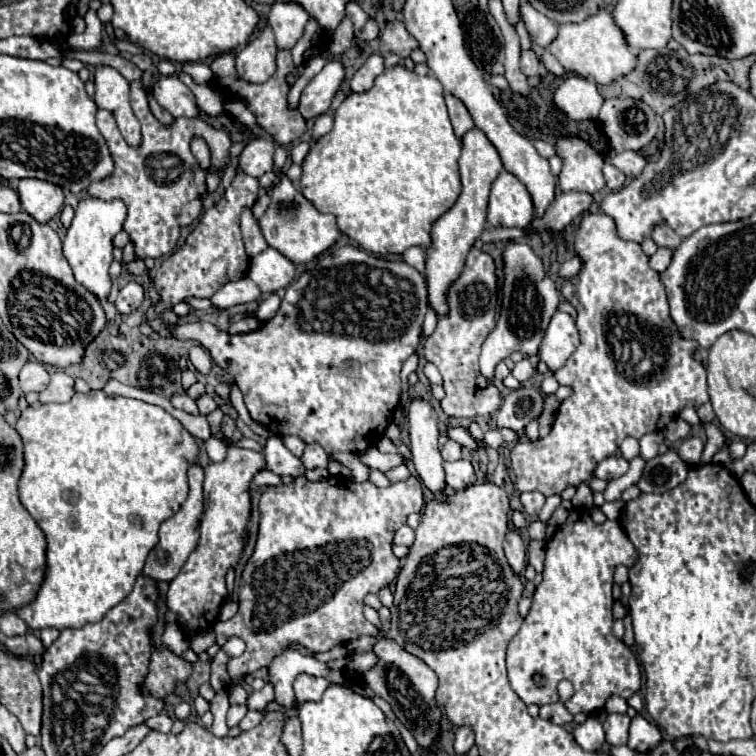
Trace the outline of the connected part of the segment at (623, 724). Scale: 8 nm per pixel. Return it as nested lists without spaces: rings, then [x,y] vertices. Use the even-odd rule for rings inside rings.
[[[610,713],[606,723],[604,723],[604,731],[606,731],[606,741],[612,745],[622,745],[628,739],[628,725],[630,725],[630,717],[626,713]]]

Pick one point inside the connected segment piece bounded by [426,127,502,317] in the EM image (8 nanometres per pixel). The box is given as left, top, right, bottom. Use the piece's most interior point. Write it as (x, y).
(453, 235)

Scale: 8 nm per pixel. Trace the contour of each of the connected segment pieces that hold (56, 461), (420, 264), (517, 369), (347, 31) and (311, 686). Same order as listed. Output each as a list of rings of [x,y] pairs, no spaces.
[[[90,391],[86,395],[76,393],[68,403],[46,403],[46,405],[30,405],[28,409],[22,411],[16,431],[22,437],[24,443],[24,469],[18,481],[18,493],[22,505],[28,509],[28,513],[34,517],[38,527],[46,535],[46,573],[40,589],[36,591],[36,597],[14,609],[14,613],[30,627],[30,629],[44,629],[44,627],[54,627],[54,629],[78,629],[86,623],[98,623],[114,605],[124,601],[128,593],[134,587],[136,577],[140,575],[144,561],[152,547],[158,543],[158,527],[162,521],[172,517],[180,505],[184,503],[188,495],[188,477],[186,471],[190,465],[196,463],[198,457],[198,445],[194,437],[182,427],[180,421],[176,421],[172,415],[168,415],[162,407],[148,405],[138,399],[126,399],[120,395],[104,395],[104,391]]]
[[[411,247],[402,254],[402,258],[425,277],[425,250],[423,248]]]
[[[524,357],[520,363],[516,363],[516,365],[514,365],[514,369],[512,369],[510,373],[512,373],[520,383],[524,383],[524,381],[528,381],[528,379],[532,377],[534,367],[532,367],[532,365],[530,365],[530,361]]]
[[[342,19],[342,23],[338,25],[334,39],[330,43],[330,51],[332,53],[346,53],[352,47],[352,35],[354,35],[354,25],[350,19]]]
[[[298,675],[294,681],[294,691],[296,691],[296,701],[304,703],[304,701],[320,701],[324,691],[328,689],[330,681],[324,677],[312,677],[312,675]]]

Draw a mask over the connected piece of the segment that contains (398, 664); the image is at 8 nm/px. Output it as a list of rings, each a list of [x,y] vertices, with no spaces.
[[[380,639],[374,645],[374,653],[380,657],[380,661],[364,675],[364,683],[376,695],[380,695],[384,701],[392,705],[392,711],[414,735],[418,745],[422,749],[428,749],[436,741],[436,735],[440,729],[440,717],[442,717],[434,701],[434,693],[438,687],[436,673],[422,659],[404,651],[394,639]]]

